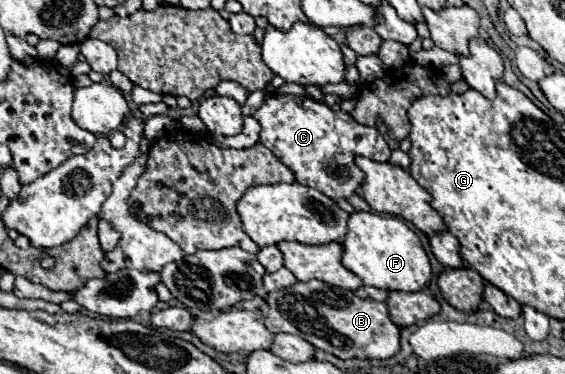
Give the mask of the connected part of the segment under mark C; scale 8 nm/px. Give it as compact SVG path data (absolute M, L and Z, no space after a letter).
M271 94L263 100L253 118L261 124L261 144L267 146L283 164L287 164L299 184L315 188L329 198L349 198L363 182L363 172L355 166L355 156L389 160L389 146L377 128L355 122L345 112L335 112L327 104L309 96Z

